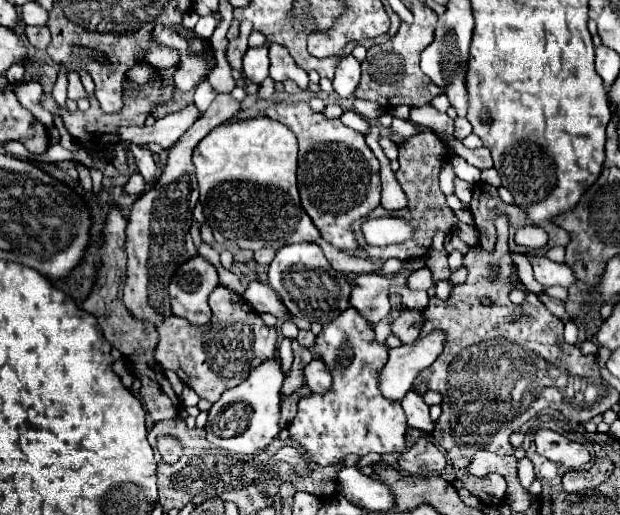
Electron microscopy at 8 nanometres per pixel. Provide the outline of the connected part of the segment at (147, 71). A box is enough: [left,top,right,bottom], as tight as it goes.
[127,65,157,83]

